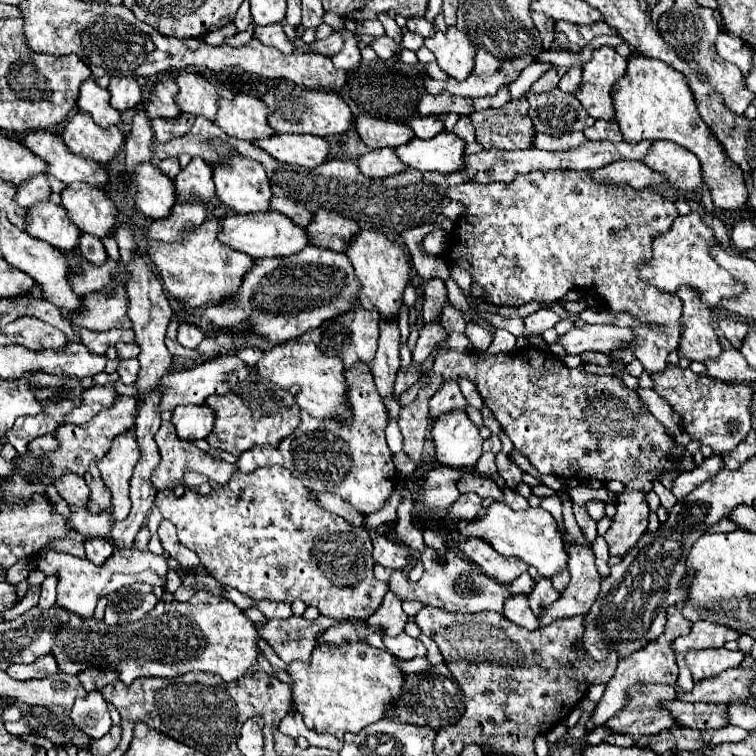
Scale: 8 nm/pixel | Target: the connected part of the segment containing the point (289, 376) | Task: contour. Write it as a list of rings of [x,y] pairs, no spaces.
[[[292,340],[292,342],[278,344],[260,356],[256,370],[262,378],[272,380],[284,390],[288,390],[290,386],[300,386],[300,392],[294,394],[294,400],[302,410],[310,412],[316,418],[326,418],[326,416],[348,418],[350,416],[346,406],[346,394],[344,394],[346,392],[344,364],[340,358],[324,356],[314,342],[304,344],[304,342]]]

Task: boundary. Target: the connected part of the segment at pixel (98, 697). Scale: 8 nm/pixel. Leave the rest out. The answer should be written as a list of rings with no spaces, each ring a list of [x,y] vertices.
[[[90,692],[88,696],[76,700],[70,710],[70,720],[76,724],[76,728],[88,732],[92,738],[102,738],[112,726],[108,704],[100,692]]]

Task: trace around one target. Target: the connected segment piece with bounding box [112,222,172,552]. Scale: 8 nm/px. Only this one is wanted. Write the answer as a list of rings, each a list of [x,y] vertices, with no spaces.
[[[124,222],[120,226],[120,230],[116,232],[116,240],[118,240],[118,246],[120,246],[120,258],[126,262],[128,266],[128,284],[126,284],[126,292],[128,292],[128,318],[132,320],[134,324],[134,330],[136,330],[136,344],[140,346],[140,354],[138,354],[138,360],[140,360],[140,374],[136,378],[136,392],[138,392],[138,402],[140,402],[140,412],[136,416],[136,436],[138,436],[138,444],[140,444],[140,460],[134,468],[134,476],[132,476],[132,482],[130,482],[130,500],[132,500],[132,510],[130,514],[116,522],[114,524],[114,530],[112,530],[112,540],[114,540],[114,548],[120,552],[120,550],[128,550],[132,548],[132,542],[140,530],[140,526],[146,522],[146,518],[150,516],[152,508],[154,508],[154,498],[156,498],[156,490],[152,488],[152,482],[150,482],[150,474],[152,470],[156,468],[158,464],[158,448],[156,448],[156,442],[154,442],[154,434],[158,432],[160,428],[160,404],[162,404],[162,394],[164,390],[162,388],[156,388],[156,383],[162,380],[170,370],[172,370],[172,354],[168,352],[166,344],[164,344],[164,336],[166,336],[166,328],[172,320],[172,308],[168,304],[168,298],[164,294],[164,288],[162,288],[162,282],[158,280],[156,272],[150,268],[150,264],[146,262],[146,258],[132,258],[134,252],[138,252],[138,246],[134,242],[134,224],[132,222]]]

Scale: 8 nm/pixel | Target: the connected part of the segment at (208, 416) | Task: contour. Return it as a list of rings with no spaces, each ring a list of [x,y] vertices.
[[[206,404],[202,406],[176,406],[174,408],[174,416],[172,416],[172,424],[176,426],[176,434],[184,440],[202,440],[208,436],[208,432],[212,432],[212,424],[214,424],[216,416],[212,416],[210,408]]]

